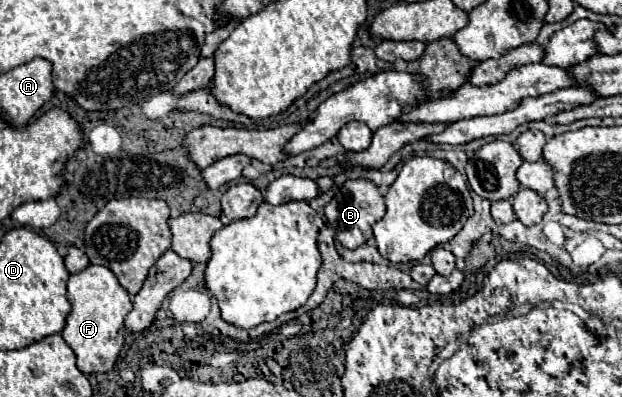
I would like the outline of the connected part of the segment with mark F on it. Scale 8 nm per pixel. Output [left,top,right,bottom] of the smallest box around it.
[60,265,132,375]

